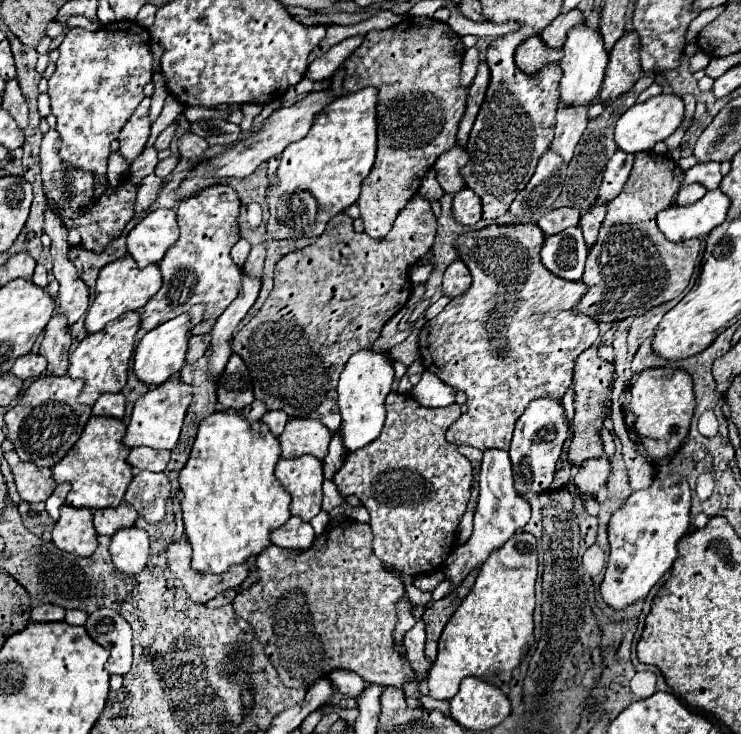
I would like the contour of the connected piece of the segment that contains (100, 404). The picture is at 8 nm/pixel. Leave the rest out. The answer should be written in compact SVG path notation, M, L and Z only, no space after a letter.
M120 392L118 394L102 394L98 398L98 402L92 406L92 414L122 418L124 416L124 406L126 406L126 400Z

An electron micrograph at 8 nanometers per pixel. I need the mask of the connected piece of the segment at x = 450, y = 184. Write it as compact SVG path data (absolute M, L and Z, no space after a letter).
M456 144L456 148L450 148L448 152L444 152L436 160L434 170L438 174L438 182L440 182L444 192L456 194L456 192L464 190L466 182L464 182L464 178L460 174L460 168L464 168L466 162L468 162L468 154L458 144Z

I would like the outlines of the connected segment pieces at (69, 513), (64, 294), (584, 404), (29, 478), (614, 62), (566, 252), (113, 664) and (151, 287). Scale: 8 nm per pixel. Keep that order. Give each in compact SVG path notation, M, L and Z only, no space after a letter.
M60 508L60 520L52 530L52 542L56 548L76 554L76 556L92 556L98 546L98 534L92 526L92 510L88 508Z
M46 208L46 218L44 218L44 232L52 238L52 264L54 264L54 278L60 282L60 292L58 292L58 312L68 316L68 322L74 324L78 318L88 310L90 304L90 290L86 282L80 278L76 272L74 264L68 260L68 228L58 220L58 214L54 208Z
M596 346L584 350L576 360L576 366L574 366L574 390L576 390L574 408L576 408L576 416L574 416L574 438L572 438L572 444L570 444L570 450L568 450L568 458L574 466L580 466L584 460L588 460L592 456L602 456L600 430L602 430L602 422L604 422L604 414L606 414L606 400L608 400L614 376L616 376L614 364L600 360Z
M14 450L6 452L4 458L10 464L10 470L14 474L14 482L18 486L18 494L24 502L44 502L44 500L48 500L48 496L56 488L50 468L40 468L36 464L22 462Z
M636 32L624 34L622 40L610 52L610 62L606 68L606 80L602 84L600 102L610 104L616 98L632 90L640 78L640 40Z
M566 228L560 234L548 236L542 246L542 264L564 280L580 280L584 274L584 262L588 248L582 238L582 230Z
M102 608L88 616L86 632L94 642L110 650L106 670L110 674L124 676L132 666L132 628L114 610Z
M124 256L122 260L106 264L98 276L94 302L86 314L84 328L88 330L88 334L94 334L94 332L100 332L110 320L116 320L118 316L130 310L140 310L160 290L160 286L162 286L162 274L156 264L150 264L144 270L140 270L134 264L132 256Z

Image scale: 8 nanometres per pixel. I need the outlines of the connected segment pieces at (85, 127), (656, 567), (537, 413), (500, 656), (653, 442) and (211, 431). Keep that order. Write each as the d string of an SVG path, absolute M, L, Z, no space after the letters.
M112 22L108 30L84 30L74 28L66 34L60 44L60 58L56 64L56 72L48 80L48 96L52 100L52 114L58 118L56 130L62 138L60 158L66 164L78 166L82 170L94 172L96 176L96 192L98 196L106 188L106 166L110 156L110 144L118 138L122 126L130 120L130 114L144 98L144 86L152 78L152 52L150 52L150 34L138 22Z
M670 474L664 480L654 480L650 488L634 492L620 510L612 514L608 524L610 558L600 586L602 598L622 610L644 598L650 588L670 570L678 556L678 542L690 530L690 486L686 476Z
M550 396L532 400L516 422L512 446L508 452L512 466L514 466L514 486L520 496L528 498L528 496L542 494L548 490L548 486L552 484L556 462L558 462L558 456L562 452L566 438L568 438L568 420L566 420L562 402Z
M516 532L506 544L496 548L482 564L474 588L460 608L448 620L438 656L428 670L430 696L450 700L456 696L462 678L478 676L496 686L508 684L512 670L534 644L534 584L538 572L536 538L528 532Z
M672 368L644 370L638 374L638 378L632 380L630 394L632 394L630 408L632 408L632 414L636 416L634 432L642 440L640 448L644 448L646 458L650 462L664 460L668 454L676 452L682 446L690 430L690 422L696 408L690 374L684 370L672 370Z
M236 410L214 412L200 422L190 458L180 470L180 490L184 494L182 514L188 540L194 548L192 568L198 572L222 574L230 566L258 556L270 546L270 532L286 524L290 518L290 494L274 476L274 466L280 460L280 442L264 422L250 424Z

